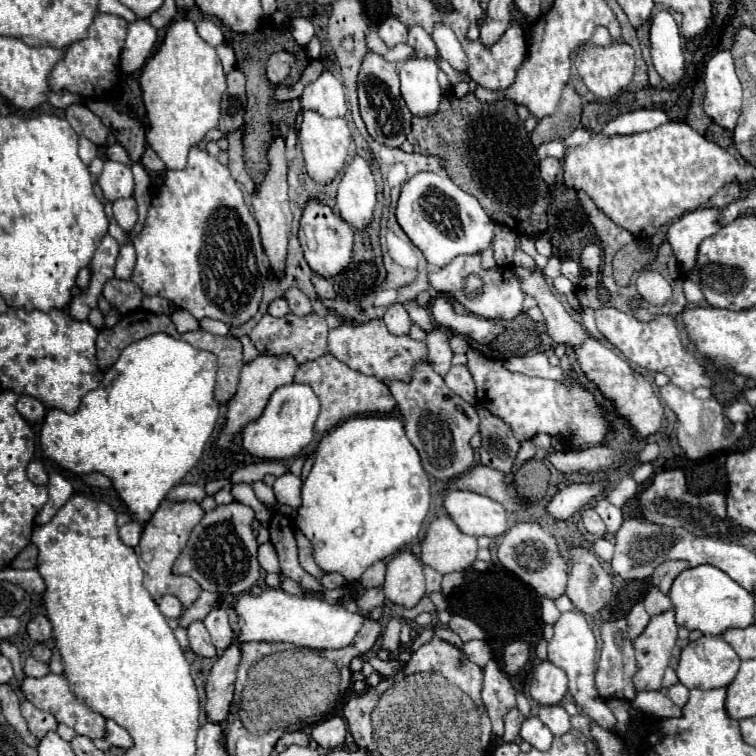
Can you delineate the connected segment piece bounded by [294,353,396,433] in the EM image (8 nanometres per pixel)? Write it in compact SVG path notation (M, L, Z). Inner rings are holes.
M326 353L314 361L300 365L294 381L310 385L320 399L322 407L320 407L320 415L316 419L316 431L318 433L330 431L342 419L348 419L352 415L358 415L358 413L390 413L396 407L396 401L394 401L386 383L378 381L376 377L368 377L368 375L362 375L362 373L350 369L346 363L338 361L332 353Z

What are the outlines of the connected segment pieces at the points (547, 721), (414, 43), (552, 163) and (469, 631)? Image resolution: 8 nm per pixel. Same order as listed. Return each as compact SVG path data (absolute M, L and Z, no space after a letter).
M550 705L550 707L540 707L538 709L538 719L554 733L554 735L564 735L572 725L570 717L560 705Z
M420 25L410 27L408 45L416 49L414 57L432 57L432 59L436 59L436 45L434 45L430 33L426 33Z
M548 157L548 159L542 159L540 161L540 175L542 175L542 179L544 179L546 185L552 185L554 183L558 171L560 171L560 161L558 159Z
M454 615L448 627L450 627L454 633L458 633L464 643L468 643L468 641L472 641L472 639L484 639L484 637L486 637L486 633L484 633L472 619L466 619L466 617L460 617L460 615Z

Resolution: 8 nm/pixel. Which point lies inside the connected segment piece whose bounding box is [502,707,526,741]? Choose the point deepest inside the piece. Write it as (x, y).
(513, 720)

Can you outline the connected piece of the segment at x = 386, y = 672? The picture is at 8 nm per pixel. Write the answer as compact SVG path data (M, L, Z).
M372 657L368 663L374 667L374 671L378 671L378 673L384 675L384 677L392 677L392 675L396 675L396 673L400 671L400 665L398 665L394 659L382 661L382 659L378 659L378 657Z

